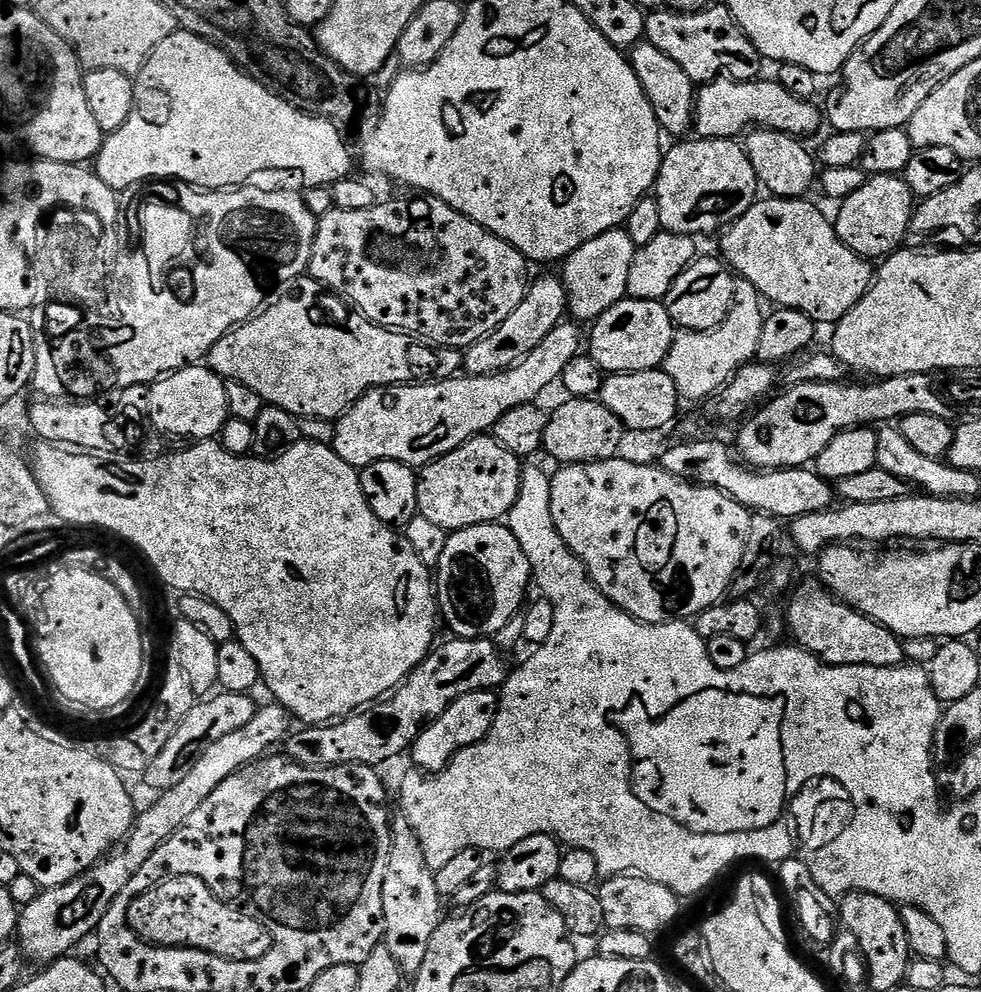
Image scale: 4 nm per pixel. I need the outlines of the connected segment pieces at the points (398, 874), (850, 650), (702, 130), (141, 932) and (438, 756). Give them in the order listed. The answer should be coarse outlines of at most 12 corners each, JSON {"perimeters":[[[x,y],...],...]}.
{"perimeters":[[[404,815],[382,882],[384,940],[401,972],[442,919],[436,873]],[[819,579],[791,589],[786,628],[834,666],[893,668],[905,645]],[[718,79],[694,96],[694,132],[812,136],[822,112],[775,79]],[[193,876],[136,898],[128,924],[146,943],[256,960],[262,922]],[[495,691],[462,694],[412,743],[425,774],[486,739]]]}

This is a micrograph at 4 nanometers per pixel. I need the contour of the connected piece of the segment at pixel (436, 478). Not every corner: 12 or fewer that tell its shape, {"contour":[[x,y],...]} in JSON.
{"contour":[[473,436],[419,469],[419,515],[451,534],[503,521],[521,457]]}

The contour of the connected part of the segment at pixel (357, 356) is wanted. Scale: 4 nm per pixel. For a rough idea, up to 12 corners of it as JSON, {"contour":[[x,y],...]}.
{"contour":[[308,300],[253,316],[207,367],[333,422],[371,388],[453,379],[437,349]]}

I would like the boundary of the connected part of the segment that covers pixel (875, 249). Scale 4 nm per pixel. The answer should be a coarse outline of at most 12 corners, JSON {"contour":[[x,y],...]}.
{"contour":[[873,176],[834,216],[836,237],[876,262],[905,243],[914,211],[900,176]]}

